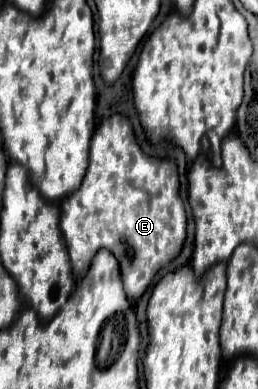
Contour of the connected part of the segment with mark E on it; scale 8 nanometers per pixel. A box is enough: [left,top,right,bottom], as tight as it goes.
[59,114,187,304]

